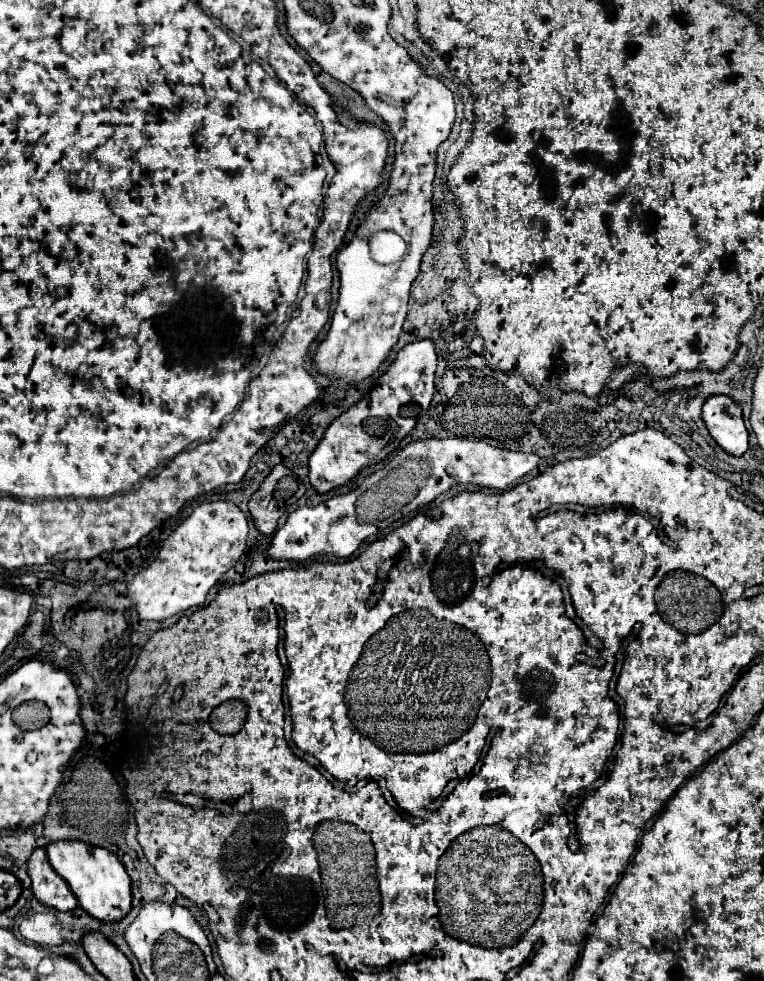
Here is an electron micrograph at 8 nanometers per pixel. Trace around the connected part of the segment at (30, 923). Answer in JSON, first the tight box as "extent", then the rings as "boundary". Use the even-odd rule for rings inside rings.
{"extent":[20,913,60,945],"boundary":[[[38,913],[20,923],[20,933],[36,945],[60,945],[60,923],[50,913]]]}

